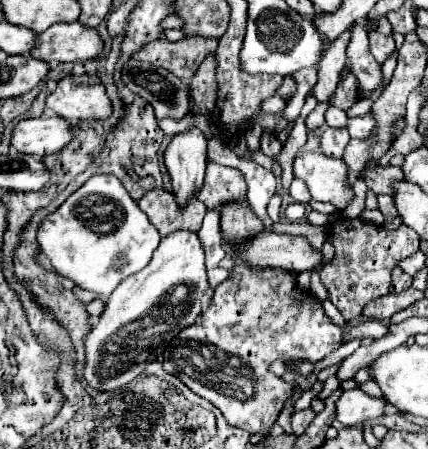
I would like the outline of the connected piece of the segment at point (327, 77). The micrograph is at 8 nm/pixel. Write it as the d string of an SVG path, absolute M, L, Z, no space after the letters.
M347 28L347 32L343 32L337 40L333 40L333 44L325 52L323 60L319 62L319 80L313 88L313 94L319 102L329 102L329 98L337 90L339 72L343 70L345 60L347 60L345 52L347 52L347 44L351 40L351 30L353 28Z

